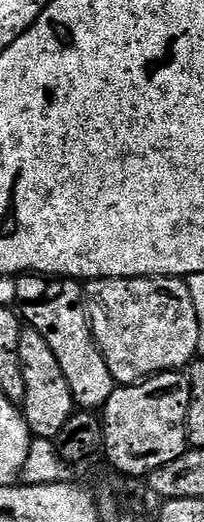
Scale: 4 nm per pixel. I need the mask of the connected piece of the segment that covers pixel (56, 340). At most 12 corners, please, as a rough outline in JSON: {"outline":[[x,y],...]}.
{"outline":[[16,279],[23,322],[54,349],[73,404],[104,408],[118,384],[92,336],[85,288]]}

